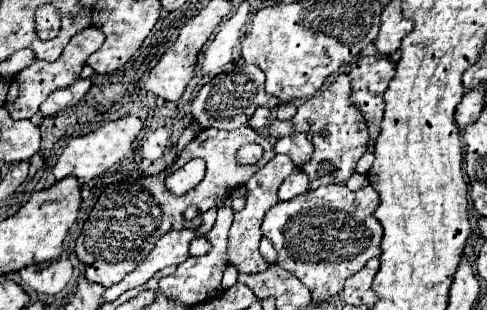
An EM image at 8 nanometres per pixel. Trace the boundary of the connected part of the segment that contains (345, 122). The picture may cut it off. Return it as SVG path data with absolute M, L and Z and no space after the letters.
M338 75L336 81L328 85L328 89L306 99L306 103L298 107L290 121L270 121L272 137L286 137L292 131L310 131L314 135L314 157L302 165L302 171L310 177L310 189L318 189L330 183L346 183L352 177L358 159L364 155L364 151L368 151L366 121L362 121L362 113L350 105L348 75Z

